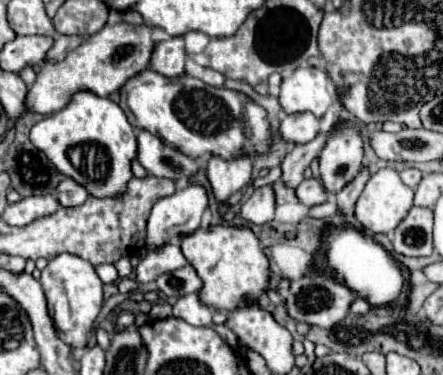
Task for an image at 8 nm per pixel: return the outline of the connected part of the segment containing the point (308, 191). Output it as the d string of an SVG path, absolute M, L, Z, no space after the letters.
M304 180L298 188L296 188L296 198L306 204L306 206L316 206L328 200L328 192L322 188L320 180Z

